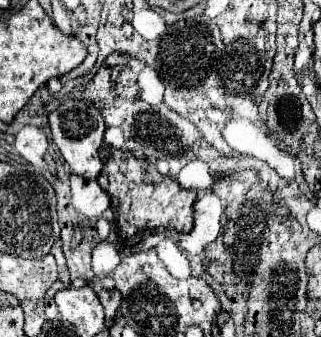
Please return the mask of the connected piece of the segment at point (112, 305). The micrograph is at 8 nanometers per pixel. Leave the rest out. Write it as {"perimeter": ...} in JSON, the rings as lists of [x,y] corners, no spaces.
{"perimeter":[[[103,289],[103,291],[99,291],[99,299],[101,299],[103,307],[105,307],[105,319],[107,319],[107,321],[111,321],[111,319],[115,317],[117,309],[119,309],[119,303],[121,303],[121,293],[119,293],[117,289],[113,289],[113,291]]]}

